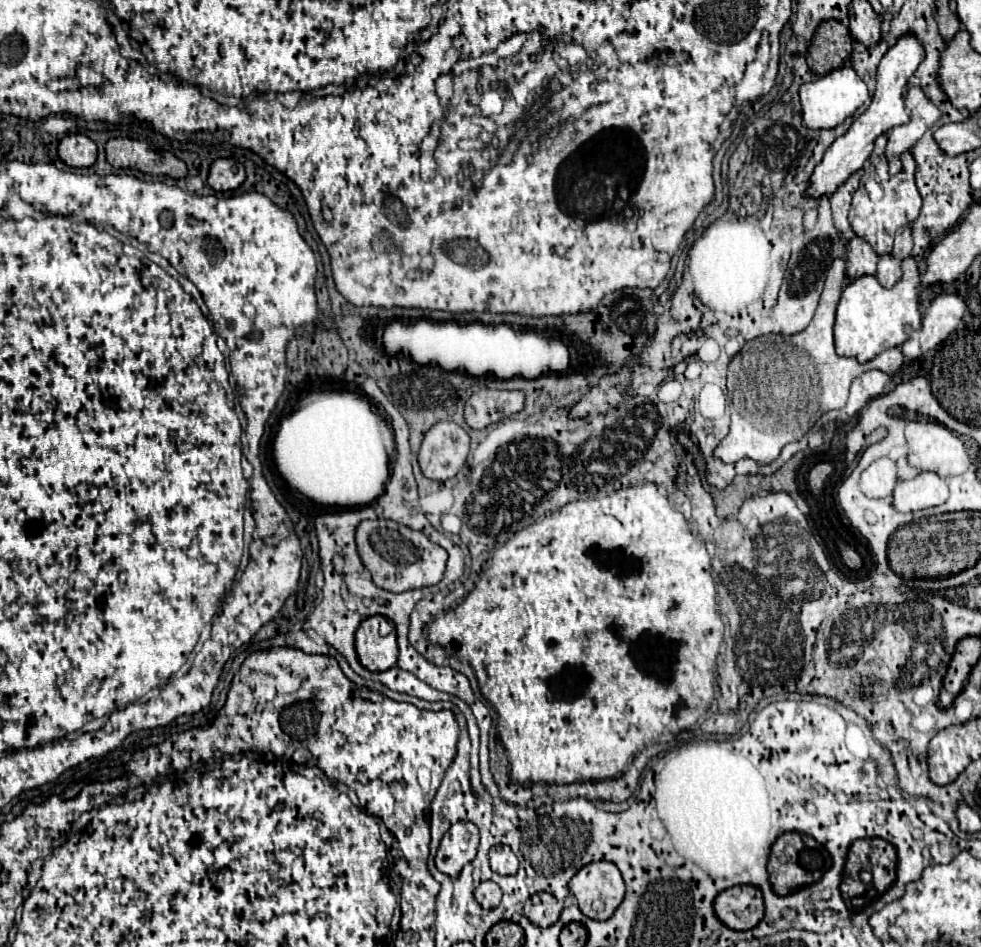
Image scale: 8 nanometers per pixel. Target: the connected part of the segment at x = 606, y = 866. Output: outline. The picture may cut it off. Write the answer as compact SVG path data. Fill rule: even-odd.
M592 862L570 880L570 890L584 916L606 920L624 900L624 880L616 864Z

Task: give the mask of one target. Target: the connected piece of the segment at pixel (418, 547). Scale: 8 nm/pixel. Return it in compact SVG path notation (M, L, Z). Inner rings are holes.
M386 518L364 520L356 530L356 544L358 544L358 554L372 576L372 582L388 592L426 588L438 584L444 576L448 552L442 546L430 542L428 536L424 536L422 532L412 530L394 520Z

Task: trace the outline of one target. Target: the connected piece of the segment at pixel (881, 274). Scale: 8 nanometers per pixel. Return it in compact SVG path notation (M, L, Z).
M894 250L892 254L880 256L876 278L878 278L878 282L880 282L884 288L892 288L892 286L900 280L900 276L902 276L900 264L902 264L902 254L900 254L900 250Z

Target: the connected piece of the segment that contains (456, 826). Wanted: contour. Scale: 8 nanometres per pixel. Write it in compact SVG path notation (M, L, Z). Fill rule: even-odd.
M458 820L444 834L436 852L436 866L440 872L456 878L468 862L474 860L478 848L478 828L468 820Z

